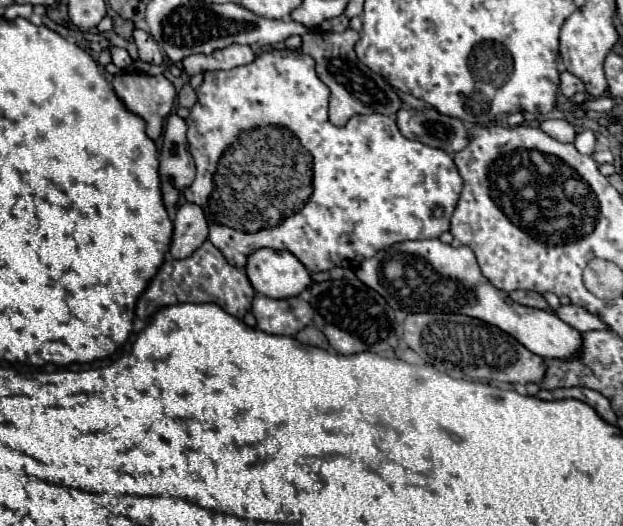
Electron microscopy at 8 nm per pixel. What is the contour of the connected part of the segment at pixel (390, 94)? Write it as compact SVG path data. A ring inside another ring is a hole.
M314 29L310 33L302 35L302 51L316 61L316 73L318 77L328 85L330 89L330 121L338 127L346 125L350 117L360 113L382 113L382 115L396 115L402 107L400 97L396 95L394 87L380 79L370 67L360 63L358 55L354 53L354 45L360 39L360 35L352 29L346 29L342 33L322 31Z

